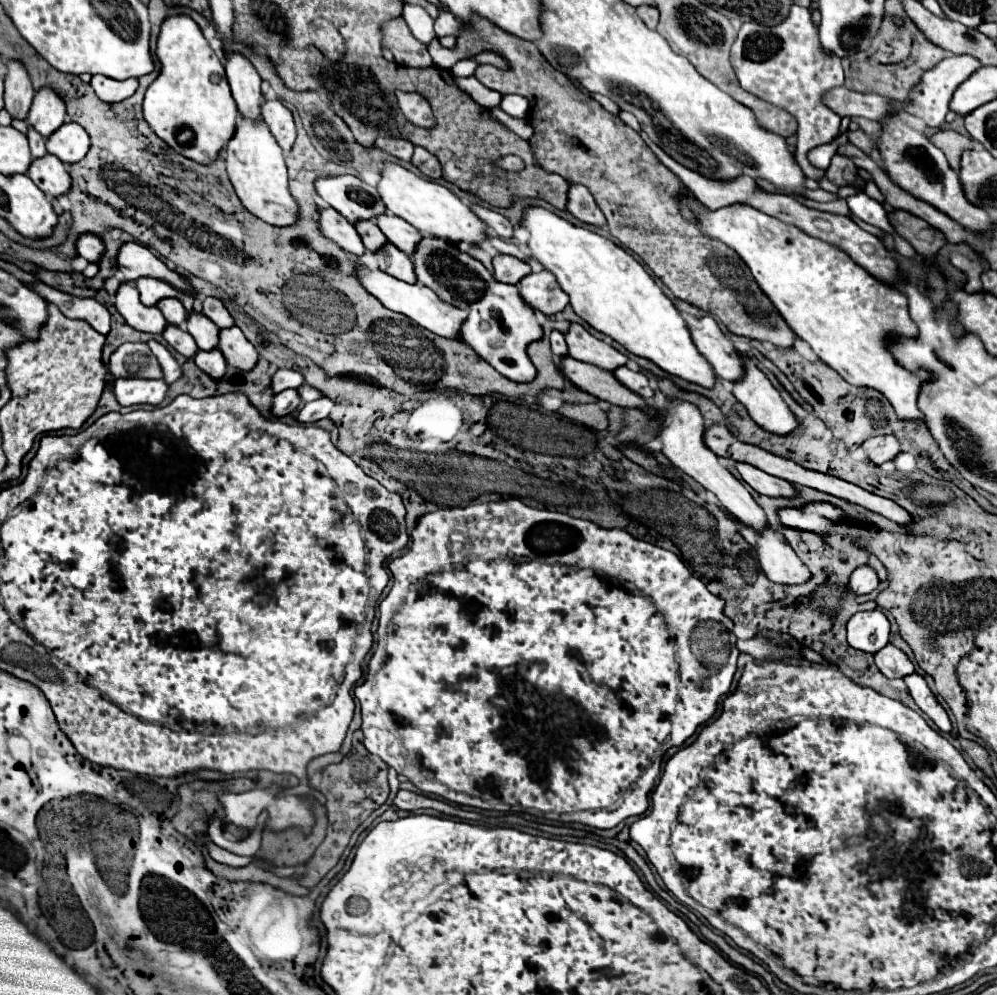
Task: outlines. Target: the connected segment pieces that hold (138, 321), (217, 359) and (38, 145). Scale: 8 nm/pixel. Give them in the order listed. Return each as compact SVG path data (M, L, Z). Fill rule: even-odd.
M121 282L115 294L115 306L121 316L125 316L127 324L141 332L163 332L167 322L157 306L143 306L139 302L139 290L131 282Z
M215 348L215 350L197 350L197 354L193 356L193 360L211 378L215 378L215 380L223 378L227 362L225 362L225 358L223 358L223 354L221 354L219 348Z
M29 128L29 132L27 132L27 138L29 138L31 154L33 154L35 158L39 158L39 156L47 154L47 150L45 150L45 138L43 138L43 136L41 136L37 130L31 130L31 128Z

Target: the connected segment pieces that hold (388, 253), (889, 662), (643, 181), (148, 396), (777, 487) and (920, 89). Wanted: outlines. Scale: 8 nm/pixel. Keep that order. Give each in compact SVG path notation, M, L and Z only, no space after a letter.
M387 242L387 246L383 246L383 250L377 250L373 256L375 256L379 268L385 270L387 274L391 274L399 280L405 280L405 282L417 282L411 258L407 258L407 254L395 250L395 246L391 246L391 242Z
M887 644L883 650L875 654L875 664L887 678L897 678L897 676L903 678L915 670L909 656L893 644Z
M473 18L473 28L461 32L455 50L443 48L439 40L429 44L435 66L455 64L459 58L483 50L493 50L507 58L511 70L505 72L495 66L479 66L475 78L501 94L521 94L531 100L529 122L533 124L535 134L529 144L535 160L545 170L563 174L569 184L581 182L589 186L595 202L607 216L611 236L639 254L677 298L721 318L731 332L755 340L769 340L781 348L793 346L793 330L759 290L741 258L725 244L703 236L679 214L673 200L681 190L679 178L655 158L641 136L625 126L619 116L607 112L565 74L559 74L559 70L539 54L539 48L533 42L511 36L483 18Z
M115 378L115 396L121 406L135 404L161 404L167 392L163 380L143 380L143 378Z
M737 464L737 470L741 478L763 496L773 496L773 498L797 498L799 496L799 490L795 488L795 484L783 478L775 478L751 464Z
M953 54L949 58L943 58L935 68L927 70L921 78L921 81L909 96L910 102L905 111L911 115L919 117L927 123L930 127L940 127L944 121L947 113L950 111L949 103L952 98L955 88L975 70L981 68L981 62L975 56L969 54Z

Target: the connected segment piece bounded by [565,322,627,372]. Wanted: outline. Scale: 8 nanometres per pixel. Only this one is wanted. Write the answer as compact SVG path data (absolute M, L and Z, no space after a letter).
M577 322L569 324L569 330L565 332L565 342L567 342L571 358L599 366L603 370L613 372L617 366L627 364L625 354L621 354L617 348L613 348L605 340L595 338Z

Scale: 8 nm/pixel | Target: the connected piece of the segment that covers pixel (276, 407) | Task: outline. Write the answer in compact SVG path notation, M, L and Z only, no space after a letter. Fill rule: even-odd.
M283 390L275 396L275 402L273 402L273 414L275 416L285 416L293 410L297 410L301 404L301 396L299 396L299 390Z

